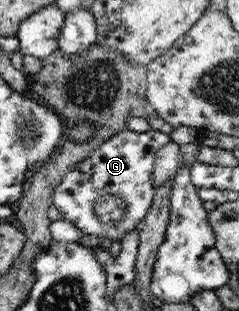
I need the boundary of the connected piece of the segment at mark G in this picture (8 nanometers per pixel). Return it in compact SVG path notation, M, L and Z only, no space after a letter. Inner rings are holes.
M130 129L116 133L105 145L93 151L60 180L60 184L52 192L54 207L60 209L60 213L64 213L63 220L73 224L83 235L94 235L98 239L112 239L118 242L124 233L140 228L146 217L155 193L152 169L156 161L156 151L170 140L168 134L154 129L144 133ZM106 194L120 196L126 203L126 215L118 224L112 226L102 226L98 217L94 215L96 200Z

